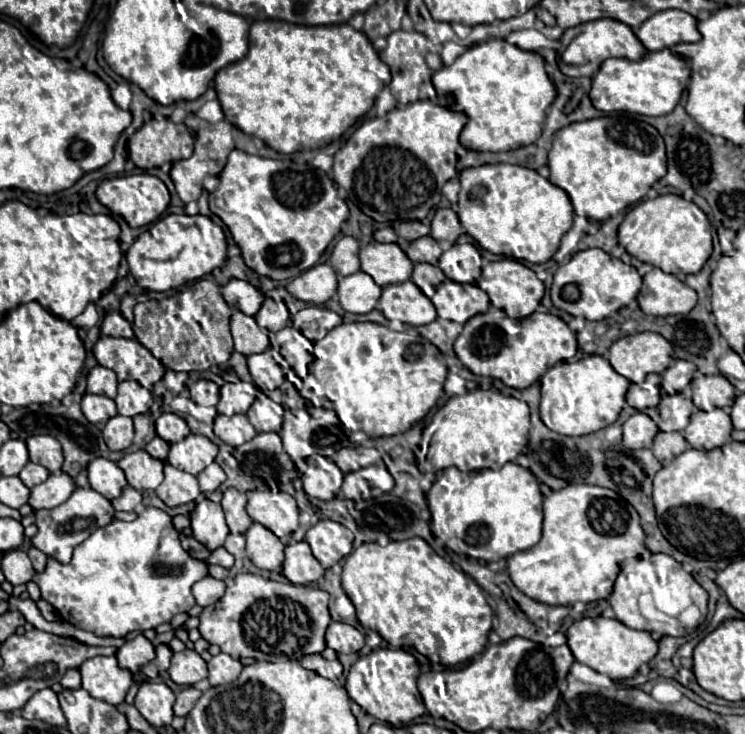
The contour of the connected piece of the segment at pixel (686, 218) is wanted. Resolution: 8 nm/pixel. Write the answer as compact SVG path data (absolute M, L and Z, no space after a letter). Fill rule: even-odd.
M659 195L629 209L619 225L619 245L623 245L629 255L655 265L665 273L697 273L713 251L711 223L693 201L685 201L679 195Z

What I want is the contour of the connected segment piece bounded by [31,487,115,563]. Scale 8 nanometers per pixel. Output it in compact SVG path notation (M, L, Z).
M77 487L73 491L73 495L65 503L61 503L59 507L43 509L43 511L35 513L39 533L31 539L31 543L37 549L41 549L47 557L57 559L59 563L69 563L73 549L79 543L83 543L95 529L101 529L101 527L113 523L113 519L115 519L113 515L115 515L115 509L113 509L111 501L107 501L103 495L99 495L91 487L85 487L85 489Z

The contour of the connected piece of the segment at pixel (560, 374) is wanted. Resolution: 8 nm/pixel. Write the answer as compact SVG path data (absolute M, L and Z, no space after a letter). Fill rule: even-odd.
M587 355L575 363L557 363L541 377L541 421L561 435L579 437L595 433L617 421L627 389L629 381L603 355Z

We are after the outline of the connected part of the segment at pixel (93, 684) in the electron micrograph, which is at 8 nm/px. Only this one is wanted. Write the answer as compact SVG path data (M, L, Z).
M93 657L87 659L81 667L81 677L83 677L83 689L87 689L95 699L101 699L105 703L117 705L125 699L133 675L117 665L117 657Z

